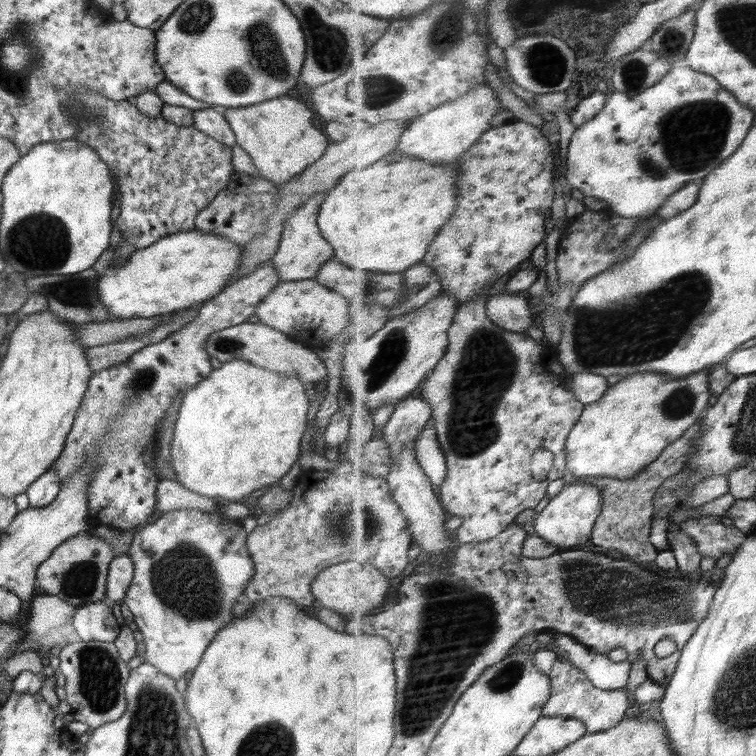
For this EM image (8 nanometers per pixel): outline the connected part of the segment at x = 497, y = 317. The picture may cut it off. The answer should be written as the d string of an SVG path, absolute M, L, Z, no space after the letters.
M522 295L494 296L488 302L488 314L498 326L516 333L525 333L534 322L530 304Z

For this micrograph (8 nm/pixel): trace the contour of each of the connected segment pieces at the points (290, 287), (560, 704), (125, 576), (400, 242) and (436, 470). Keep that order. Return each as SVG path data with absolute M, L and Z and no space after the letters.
M316 279L280 281L262 301L256 305L256 316L260 319L259 323L268 326L270 329L288 335L295 341L302 343L305 347L324 348L328 342L334 342L340 334L346 331L347 311L352 308L346 298L334 290L322 286Z
M556 647L537 648L534 655L534 664L550 676L553 683L551 700L546 704L545 716L574 717L586 722L589 733L596 734L618 726L626 718L630 709L632 697L626 689L597 688L581 667L570 660L563 660L558 656Z
M128 554L116 555L110 561L106 581L106 603L121 602L134 578L134 564Z
M394 152L366 169L350 169L326 192L316 218L320 235L332 246L333 258L356 271L404 273L419 265L429 253L437 234L453 218L458 200L456 164L434 164Z
M434 417L418 437L417 444L416 458L420 460L424 473L432 480L432 484L442 486L448 475L448 458L440 446Z

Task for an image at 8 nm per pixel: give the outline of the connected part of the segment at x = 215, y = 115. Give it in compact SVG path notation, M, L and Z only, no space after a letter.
M211 106L204 110L194 110L192 114L195 129L201 130L204 134L217 139L218 142L222 142L226 146L236 145L235 134L220 110Z

